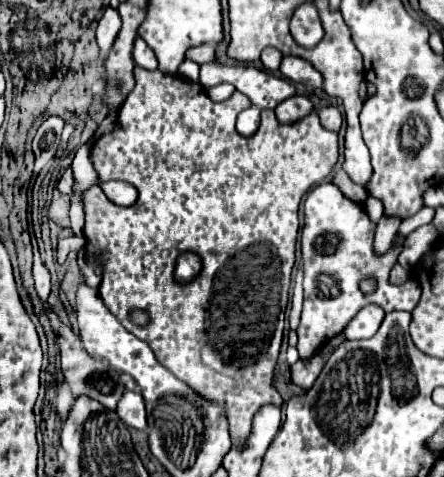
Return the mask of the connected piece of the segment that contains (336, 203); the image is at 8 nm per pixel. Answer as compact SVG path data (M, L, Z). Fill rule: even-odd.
M323 181L321 185L317 185L307 201L305 201L305 225L301 231L301 255L305 261L303 267L303 287L305 287L305 303L303 303L303 313L301 313L301 325L297 328L298 343L297 349L300 359L305 359L307 355L319 351L321 345L325 345L329 339L333 339L335 335L339 335L345 325L349 323L349 319L367 303L377 303L381 305L387 313L389 311L413 311L415 305L419 303L421 297L421 289L417 283L403 283L401 287L393 287L389 285L389 271L391 267L397 263L397 255L403 249L403 241L405 237L395 235L391 247L387 249L387 253L379 255L373 249L373 239L375 239L375 229L377 225L369 219L367 211L363 205L347 199L339 187L333 185L333 181ZM365 277L373 277L377 279L377 289L373 293L363 293L359 289L359 281Z

